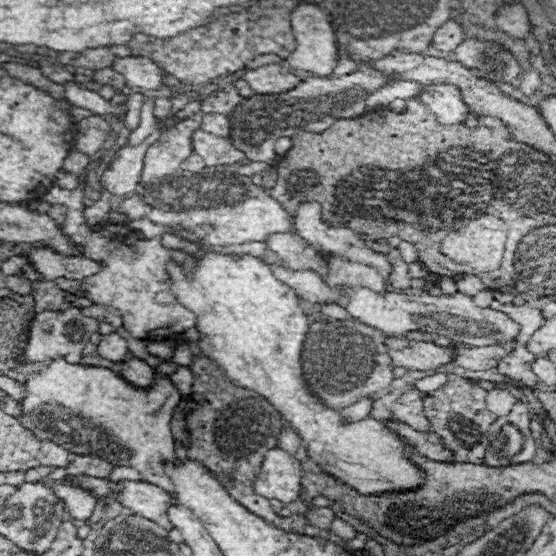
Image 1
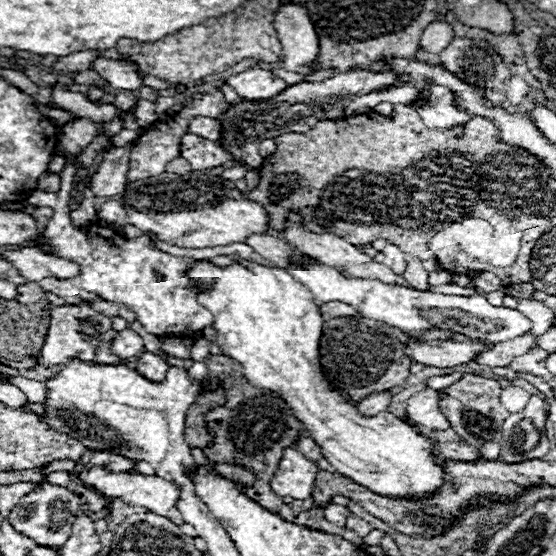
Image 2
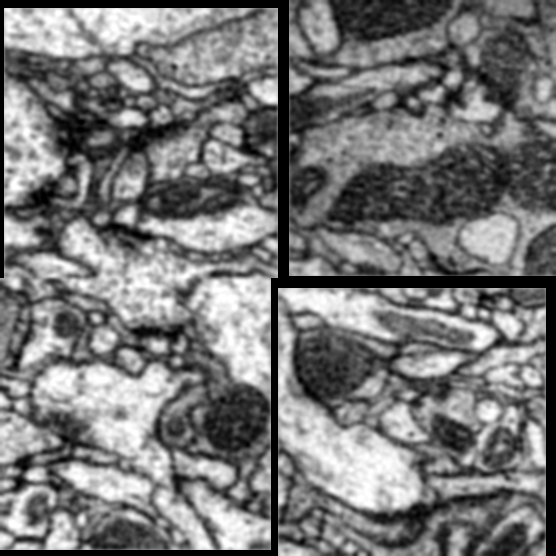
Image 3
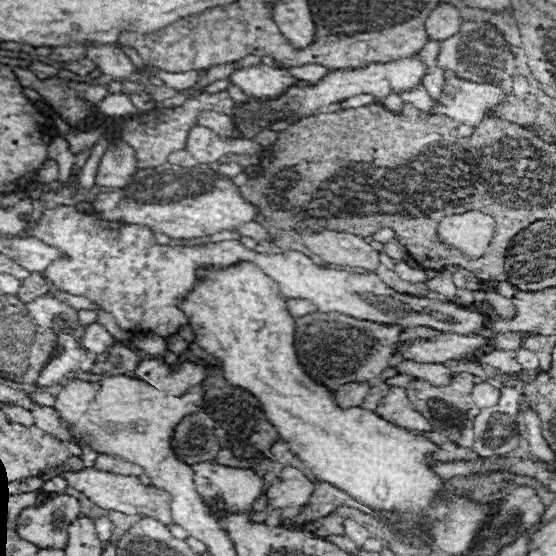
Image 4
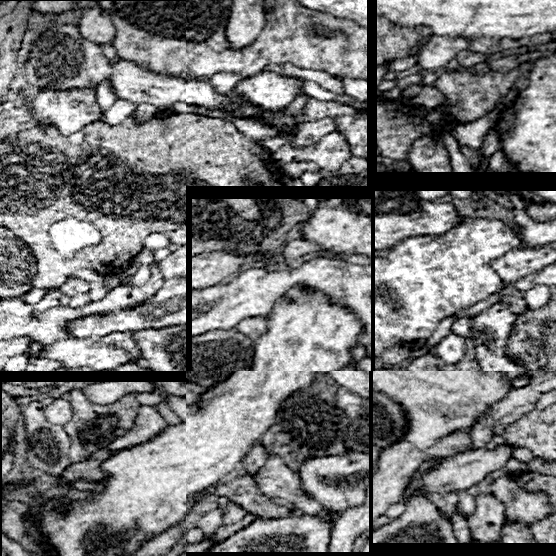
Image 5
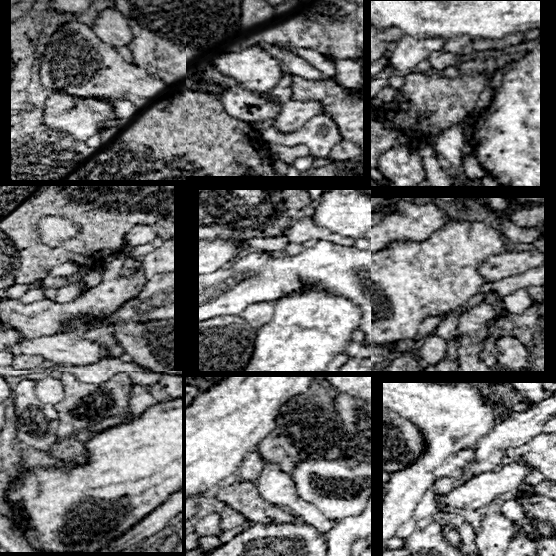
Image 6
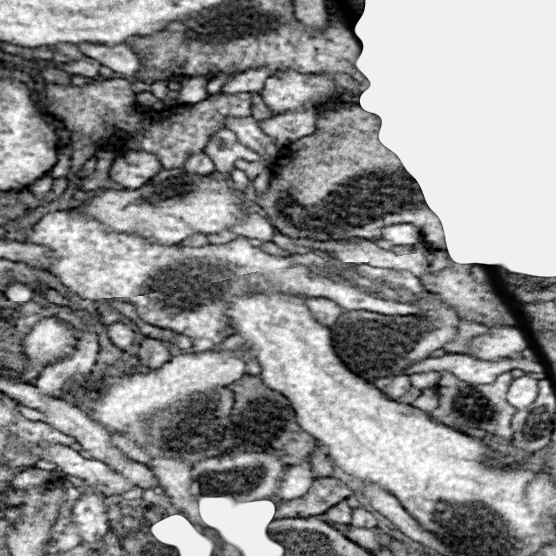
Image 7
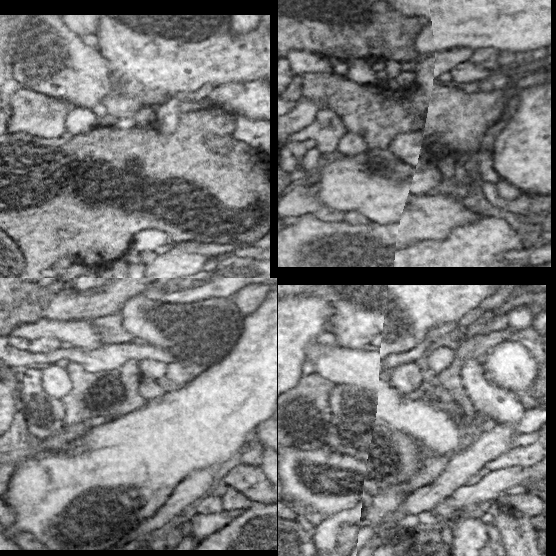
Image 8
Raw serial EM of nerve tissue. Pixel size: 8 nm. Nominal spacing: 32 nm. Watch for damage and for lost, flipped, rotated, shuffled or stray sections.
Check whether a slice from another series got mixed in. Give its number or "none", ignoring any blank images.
none

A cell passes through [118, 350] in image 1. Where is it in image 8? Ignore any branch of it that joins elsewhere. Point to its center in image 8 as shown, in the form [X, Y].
[439, 360]

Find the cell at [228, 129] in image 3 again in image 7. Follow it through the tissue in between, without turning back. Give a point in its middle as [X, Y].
[247, 130]

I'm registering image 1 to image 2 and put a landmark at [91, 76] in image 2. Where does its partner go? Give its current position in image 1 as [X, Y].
[106, 73]

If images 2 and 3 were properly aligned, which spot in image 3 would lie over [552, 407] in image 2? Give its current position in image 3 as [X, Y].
[527, 419]

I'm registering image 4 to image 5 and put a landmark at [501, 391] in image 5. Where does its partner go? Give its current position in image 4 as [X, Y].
[69, 410]

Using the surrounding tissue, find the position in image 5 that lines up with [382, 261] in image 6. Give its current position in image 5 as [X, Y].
[402, 259]

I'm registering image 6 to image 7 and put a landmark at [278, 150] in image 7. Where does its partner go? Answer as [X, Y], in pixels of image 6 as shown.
[262, 135]

